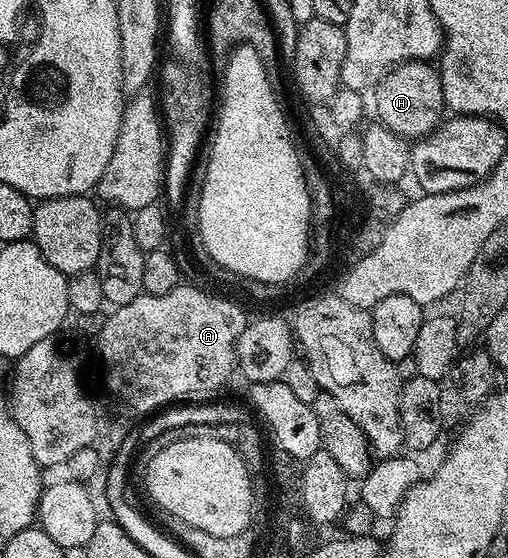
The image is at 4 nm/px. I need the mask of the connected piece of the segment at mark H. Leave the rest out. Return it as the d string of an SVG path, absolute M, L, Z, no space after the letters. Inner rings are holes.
M432 61L400 62L377 83L375 93L377 93L376 121L403 139L423 138L436 130L443 121L441 110L445 106L445 101L441 76L438 67Z

